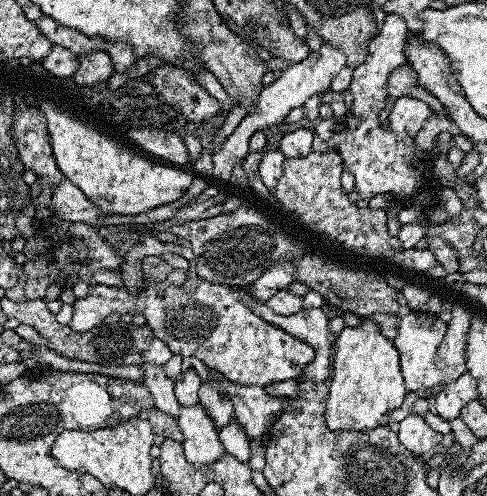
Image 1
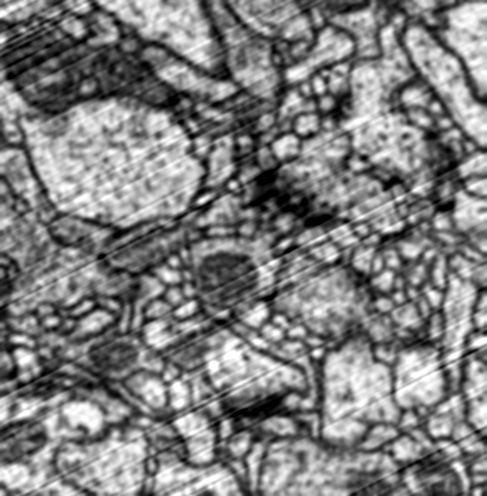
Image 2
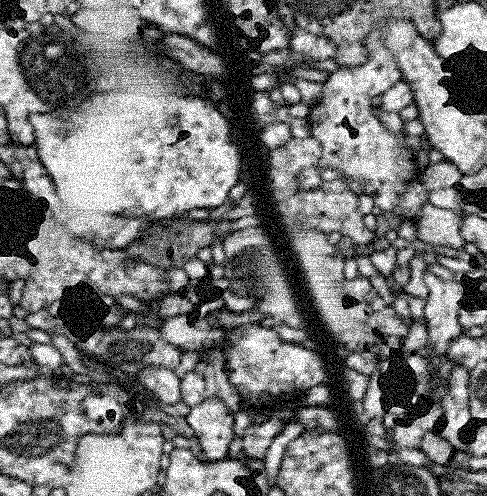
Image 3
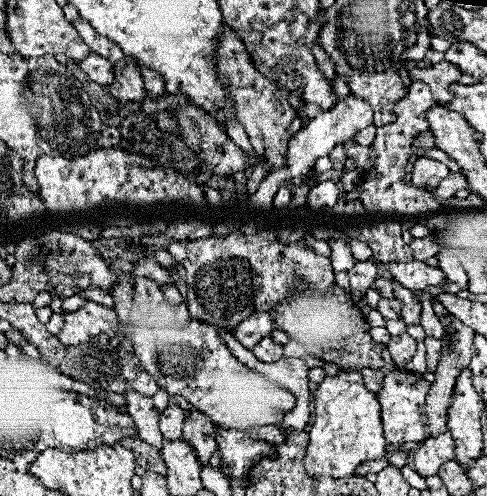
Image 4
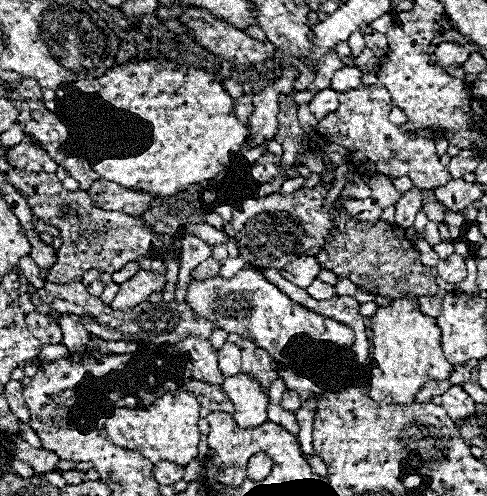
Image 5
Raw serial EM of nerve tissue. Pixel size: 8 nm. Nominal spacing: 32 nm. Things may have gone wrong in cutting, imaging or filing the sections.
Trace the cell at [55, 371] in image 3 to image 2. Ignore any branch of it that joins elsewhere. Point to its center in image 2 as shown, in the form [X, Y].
[28, 369]

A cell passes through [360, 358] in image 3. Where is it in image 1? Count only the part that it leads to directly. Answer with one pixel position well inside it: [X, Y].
[387, 322]

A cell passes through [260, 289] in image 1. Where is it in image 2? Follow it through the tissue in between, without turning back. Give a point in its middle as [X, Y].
[257, 313]

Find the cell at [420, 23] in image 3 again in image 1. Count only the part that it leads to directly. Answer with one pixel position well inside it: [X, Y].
[409, 3]

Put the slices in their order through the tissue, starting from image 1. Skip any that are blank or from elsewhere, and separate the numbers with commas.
1, 4, 5, 2, 3

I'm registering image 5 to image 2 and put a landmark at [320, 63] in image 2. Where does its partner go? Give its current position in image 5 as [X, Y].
[356, 19]

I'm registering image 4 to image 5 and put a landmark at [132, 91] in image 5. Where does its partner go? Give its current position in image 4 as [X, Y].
[110, 182]

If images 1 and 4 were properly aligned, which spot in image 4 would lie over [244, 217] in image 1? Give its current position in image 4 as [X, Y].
[235, 245]

